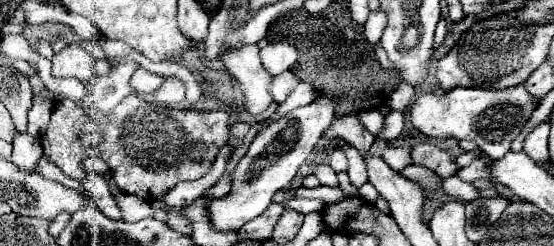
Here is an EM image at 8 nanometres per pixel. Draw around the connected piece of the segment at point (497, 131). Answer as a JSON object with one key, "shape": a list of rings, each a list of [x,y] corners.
{"shape":[[[525,83],[507,89],[453,89],[443,97],[423,95],[419,97],[411,109],[409,119],[411,123],[429,137],[453,137],[453,139],[469,139],[477,143],[477,147],[487,153],[491,159],[501,159],[507,151],[511,141],[523,129],[525,119],[537,109],[537,99],[527,91]]]}

